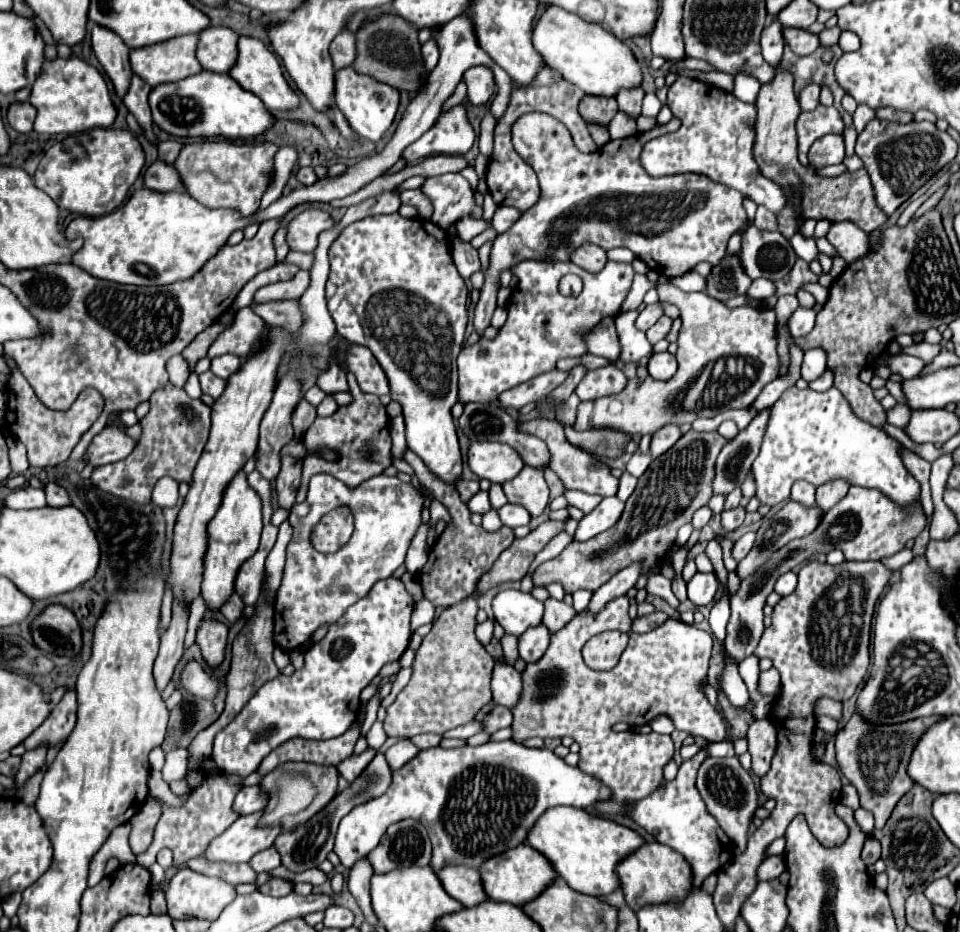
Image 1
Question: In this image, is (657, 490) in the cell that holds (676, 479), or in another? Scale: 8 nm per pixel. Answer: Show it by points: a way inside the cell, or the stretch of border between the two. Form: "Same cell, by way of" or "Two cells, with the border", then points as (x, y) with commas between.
Same cell, by way of (665, 484)

